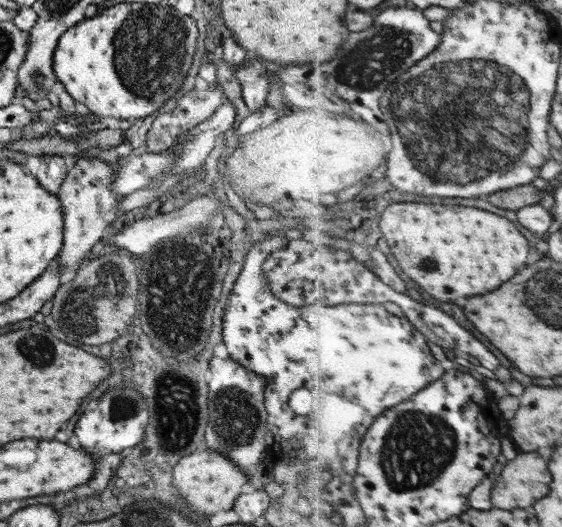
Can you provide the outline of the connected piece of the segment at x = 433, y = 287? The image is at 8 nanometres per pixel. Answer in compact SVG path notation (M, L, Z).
M397 203L383 212L380 228L392 254L399 259L405 273L409 273L411 279L415 279L425 291L429 291L439 301L455 301L459 297L485 295L489 291L495 291L505 281L515 277L521 269L525 269L529 259L529 241L513 221L475 207Z

